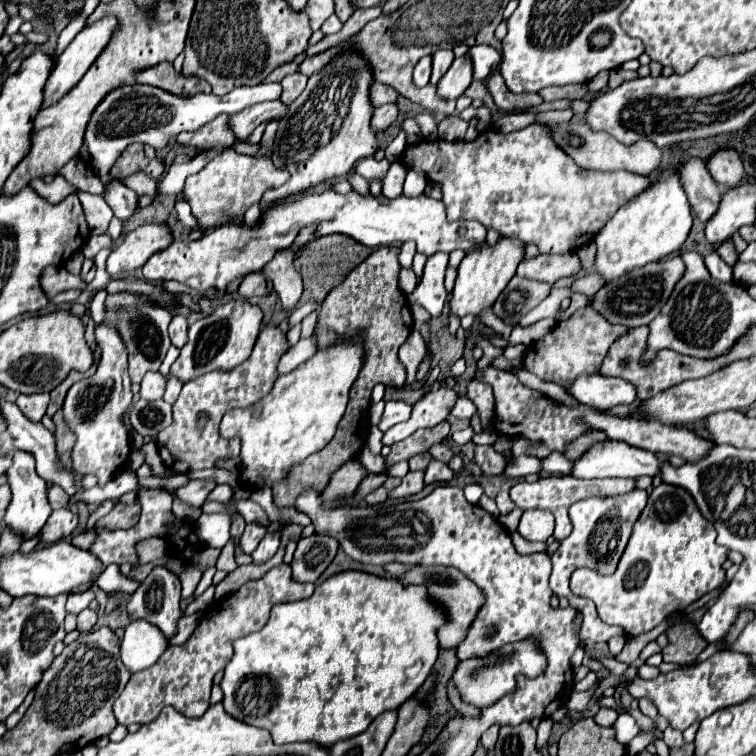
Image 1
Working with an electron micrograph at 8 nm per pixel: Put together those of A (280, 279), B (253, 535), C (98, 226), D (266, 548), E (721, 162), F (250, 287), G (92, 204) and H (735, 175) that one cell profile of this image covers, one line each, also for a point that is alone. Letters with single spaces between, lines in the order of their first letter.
A
B
C G
D
E H
F

